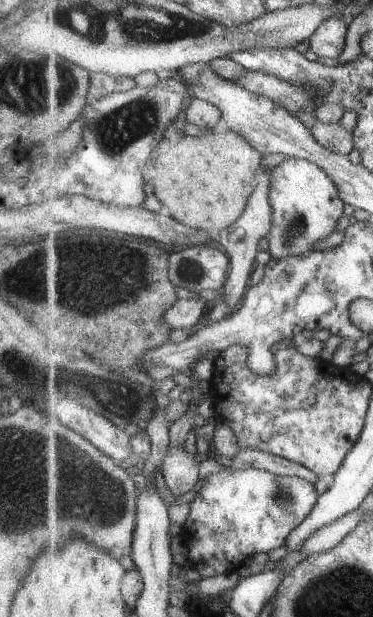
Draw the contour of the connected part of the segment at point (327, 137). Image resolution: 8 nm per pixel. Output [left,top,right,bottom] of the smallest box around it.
[312,120,356,156]

